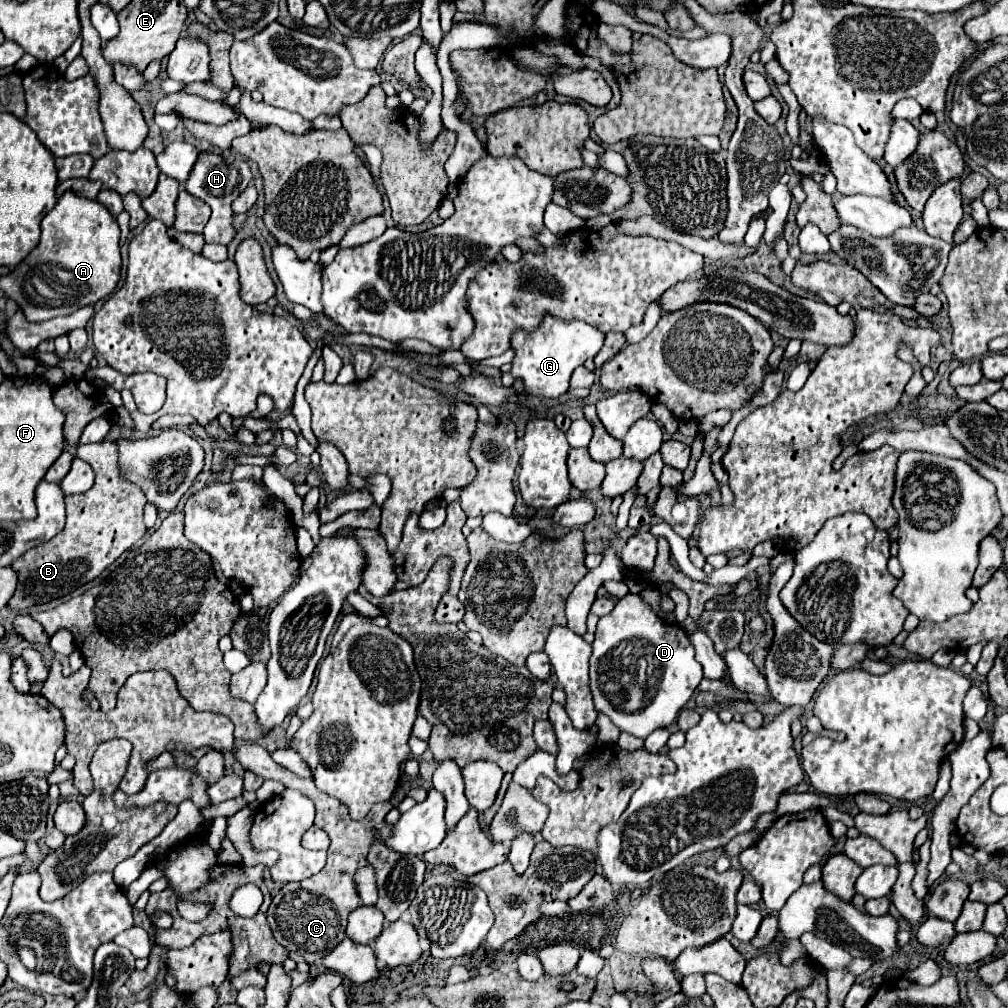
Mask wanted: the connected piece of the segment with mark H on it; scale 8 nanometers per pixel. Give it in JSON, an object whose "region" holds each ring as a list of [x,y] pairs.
{"region":[[[200,153],[200,161],[196,161],[196,169],[192,169],[192,177],[188,177],[184,187],[194,197],[200,197],[202,201],[206,201],[212,209],[212,217],[204,227],[206,243],[224,243],[224,245],[230,243],[230,239],[234,237],[234,227],[232,227],[234,213],[230,209],[230,203],[250,185],[252,179],[254,179],[254,175],[242,157]]]}

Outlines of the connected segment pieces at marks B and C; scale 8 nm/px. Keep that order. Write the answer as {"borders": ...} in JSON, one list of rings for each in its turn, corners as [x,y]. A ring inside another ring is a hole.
{"borders":[[[[98,441],[94,445],[78,445],[76,455],[94,467],[94,487],[82,495],[66,497],[66,527],[52,537],[52,541],[32,547],[28,553],[24,553],[24,557],[12,563],[12,567],[18,571],[18,587],[8,603],[10,609],[26,609],[74,593],[78,587],[96,579],[146,533],[142,523],[146,497],[140,485],[122,475],[118,463],[118,443]]],[[[236,743],[236,755],[246,771],[252,771],[264,779],[280,781],[286,789],[298,789],[302,795],[312,799],[316,807],[314,825],[318,825],[330,835],[326,867],[308,879],[284,885],[268,907],[268,923],[272,927],[276,941],[284,945],[288,951],[302,955],[312,965],[324,959],[346,937],[344,931],[346,931],[348,915],[356,909],[356,905],[360,907],[360,895],[356,889],[354,875],[358,869],[368,865],[368,859],[366,859],[368,849],[378,841],[386,843],[388,837],[392,835],[394,825],[386,823],[386,813],[392,809],[392,803],[390,801],[376,803],[364,821],[352,821],[348,807],[344,803],[322,793],[314,785],[312,779],[300,779],[286,767],[274,763],[270,753],[264,747],[256,743]]]]}

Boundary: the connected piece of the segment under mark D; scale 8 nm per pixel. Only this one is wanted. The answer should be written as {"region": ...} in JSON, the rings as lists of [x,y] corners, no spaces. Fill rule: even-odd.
{"region":[[[628,593],[616,601],[612,613],[600,617],[590,657],[590,691],[594,707],[608,715],[610,721],[624,733],[646,739],[652,731],[670,727],[702,677],[702,665],[694,659],[694,649],[684,629],[676,624],[664,623],[638,595]]]}

